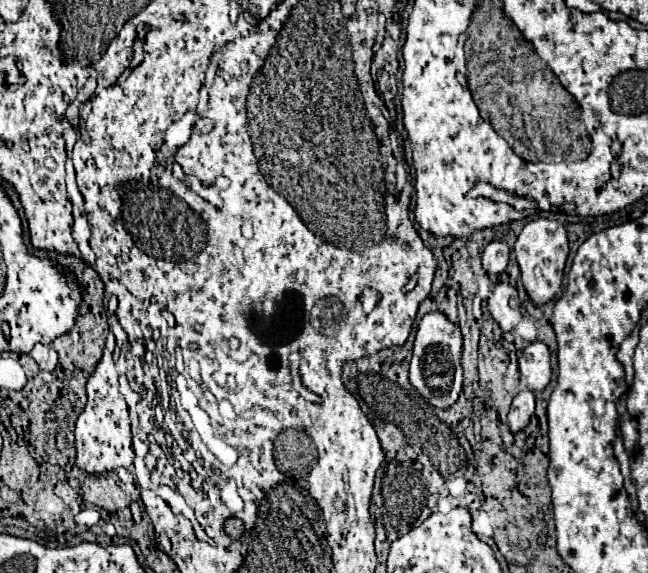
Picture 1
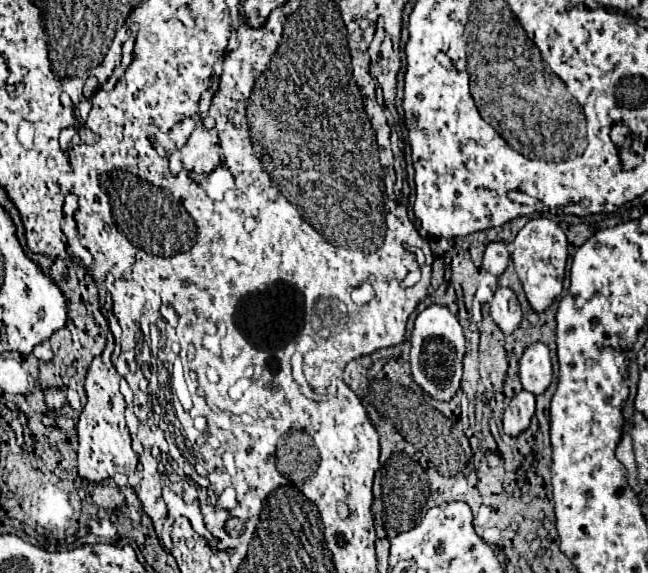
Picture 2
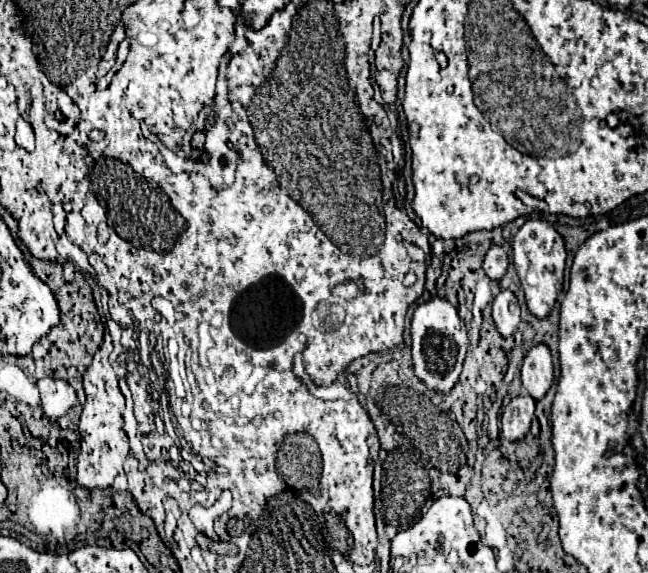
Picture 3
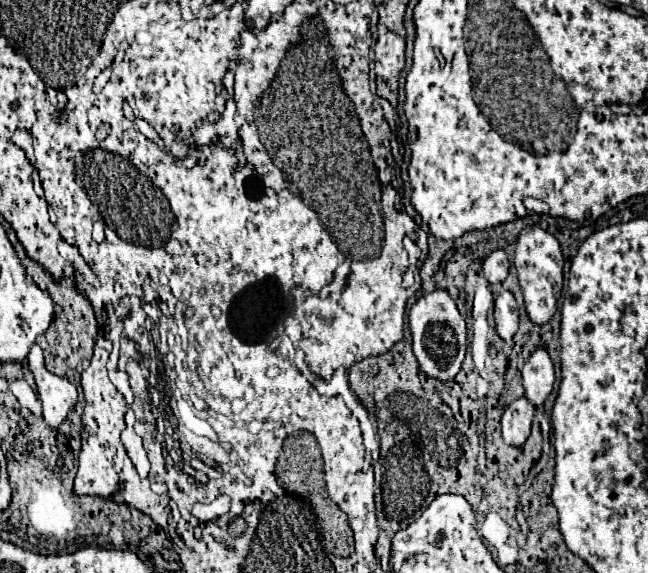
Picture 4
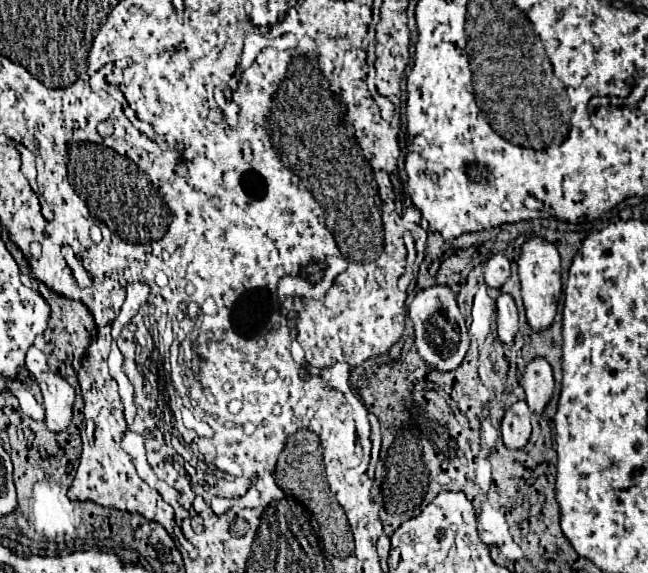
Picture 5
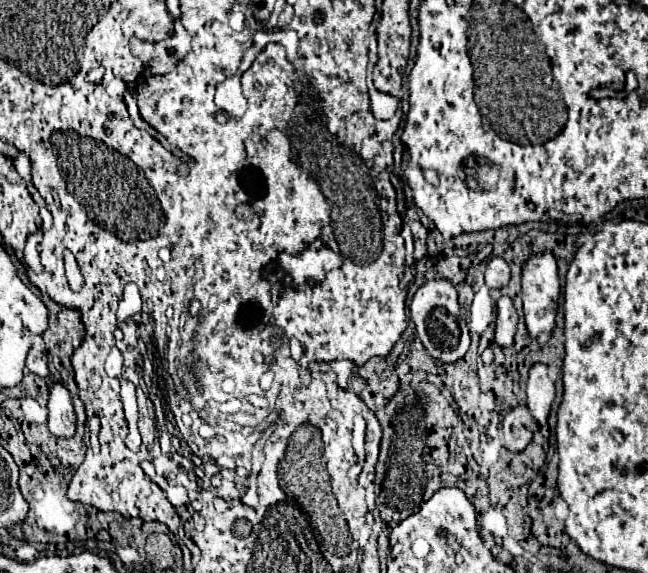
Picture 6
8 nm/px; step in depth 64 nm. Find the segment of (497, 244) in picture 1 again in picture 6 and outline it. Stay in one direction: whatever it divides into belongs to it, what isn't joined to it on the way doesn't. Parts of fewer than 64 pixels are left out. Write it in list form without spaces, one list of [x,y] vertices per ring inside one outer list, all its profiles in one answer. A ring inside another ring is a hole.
[[[496,256],[488,262],[486,268],[486,286],[488,288],[504,288],[510,280],[510,266],[504,258]]]

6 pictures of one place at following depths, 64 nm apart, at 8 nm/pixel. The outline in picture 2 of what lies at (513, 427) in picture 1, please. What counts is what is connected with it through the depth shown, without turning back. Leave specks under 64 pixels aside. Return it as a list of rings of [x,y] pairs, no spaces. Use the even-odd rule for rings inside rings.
[[[522,390],[512,398],[510,406],[504,412],[504,432],[508,436],[518,436],[530,426],[532,416],[534,416],[534,394]]]

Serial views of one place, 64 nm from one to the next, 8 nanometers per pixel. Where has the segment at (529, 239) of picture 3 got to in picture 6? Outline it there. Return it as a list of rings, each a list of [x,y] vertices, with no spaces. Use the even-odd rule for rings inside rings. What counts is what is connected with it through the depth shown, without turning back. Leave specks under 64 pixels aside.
[[[550,250],[532,254],[522,266],[522,302],[524,302],[524,318],[530,336],[538,338],[542,332],[554,330],[558,298],[560,298],[560,280],[558,280],[556,256]]]

